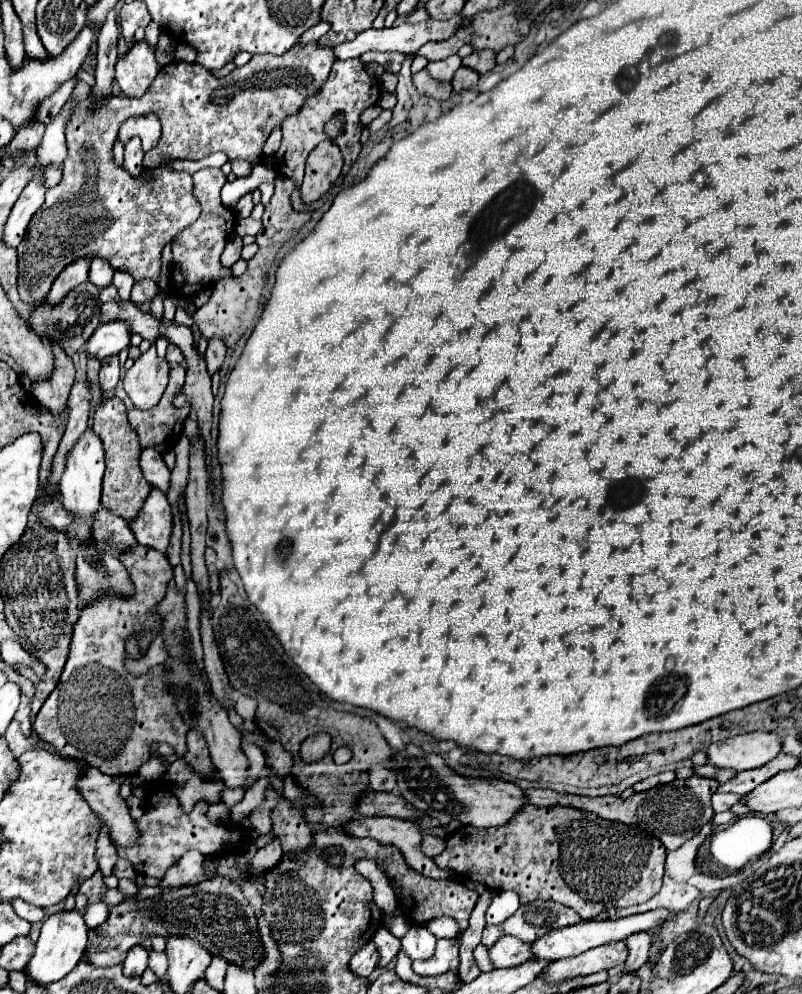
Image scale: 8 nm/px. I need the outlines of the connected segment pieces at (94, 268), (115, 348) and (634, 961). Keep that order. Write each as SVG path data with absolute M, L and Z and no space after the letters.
M96 258L90 266L90 282L98 288L106 288L112 284L112 266L104 258Z
M108 322L100 324L98 330L88 338L86 356L96 360L104 360L104 356L118 354L130 344L130 330L124 322Z
M636 932L636 934L630 934L628 938L624 938L628 950L630 950L630 956L626 960L626 966L628 966L628 972L634 972L638 970L642 964L648 962L648 948L650 948L650 936L646 932Z

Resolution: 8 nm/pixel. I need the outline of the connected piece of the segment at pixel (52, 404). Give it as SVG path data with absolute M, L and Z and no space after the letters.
M52 346L52 352L56 358L54 374L48 380L34 382L32 394L54 416L60 416L68 408L68 392L72 390L74 384L74 364L60 346Z

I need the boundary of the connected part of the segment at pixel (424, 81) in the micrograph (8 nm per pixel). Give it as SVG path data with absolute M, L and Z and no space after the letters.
M420 70L418 74L414 74L412 76L412 82L414 82L414 86L416 86L416 90L420 94L430 96L430 98L440 100L440 102L448 100L450 94L452 94L452 86L450 84L444 84L444 82L438 82L438 80L430 78L426 70Z

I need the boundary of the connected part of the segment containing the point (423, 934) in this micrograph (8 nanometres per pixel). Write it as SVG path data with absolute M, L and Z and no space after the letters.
M412 926L408 934L402 938L402 948L412 960L426 960L434 954L436 936L428 932L424 926Z

